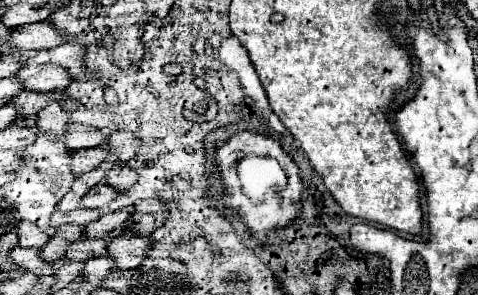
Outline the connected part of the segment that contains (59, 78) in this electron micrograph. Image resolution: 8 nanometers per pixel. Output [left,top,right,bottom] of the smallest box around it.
[18,65,74,91]

